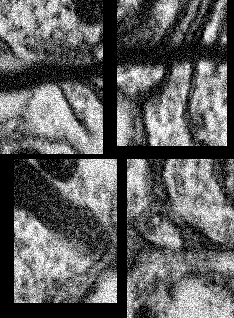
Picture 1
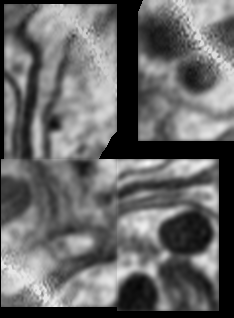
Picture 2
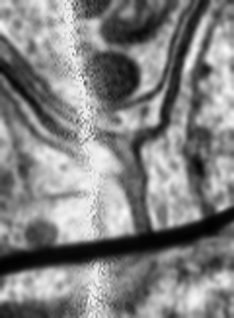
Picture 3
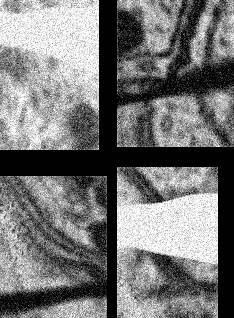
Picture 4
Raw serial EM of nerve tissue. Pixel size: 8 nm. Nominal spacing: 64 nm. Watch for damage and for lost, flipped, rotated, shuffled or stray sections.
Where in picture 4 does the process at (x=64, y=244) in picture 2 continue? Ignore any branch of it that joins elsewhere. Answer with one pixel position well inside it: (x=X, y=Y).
(x=151, y=278)

